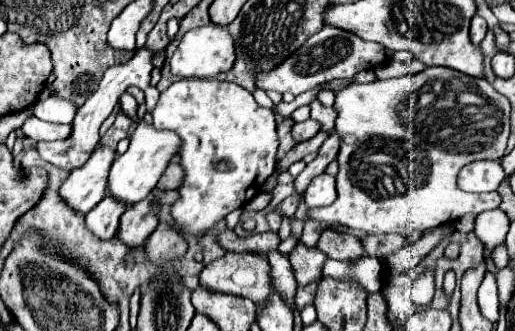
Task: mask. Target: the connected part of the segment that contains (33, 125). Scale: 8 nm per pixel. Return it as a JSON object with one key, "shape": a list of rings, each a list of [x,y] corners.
{"shape":[[[28,117],[22,123],[22,133],[24,137],[32,141],[56,141],[68,138],[72,132],[71,124],[44,123],[36,117]]]}

